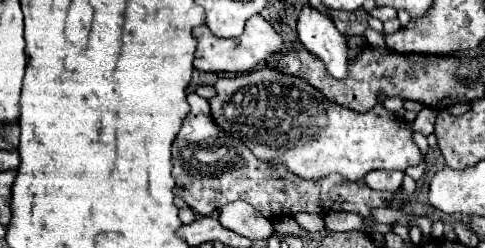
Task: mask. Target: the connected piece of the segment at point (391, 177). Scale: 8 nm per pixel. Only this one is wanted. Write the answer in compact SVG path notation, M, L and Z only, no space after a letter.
M373 170L365 176L365 182L373 190L389 190L395 192L405 178L405 172L387 172L387 170Z

